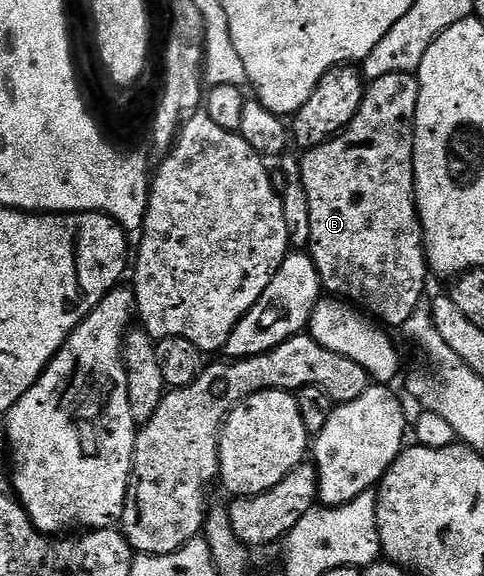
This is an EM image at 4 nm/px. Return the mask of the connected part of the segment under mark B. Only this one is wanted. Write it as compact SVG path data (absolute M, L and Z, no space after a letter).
M414 74L375 78L366 87L360 112L345 130L300 158L312 212L308 253L322 278L323 291L365 308L387 327L405 327L426 290L428 263L414 196L414 121L419 100Z

